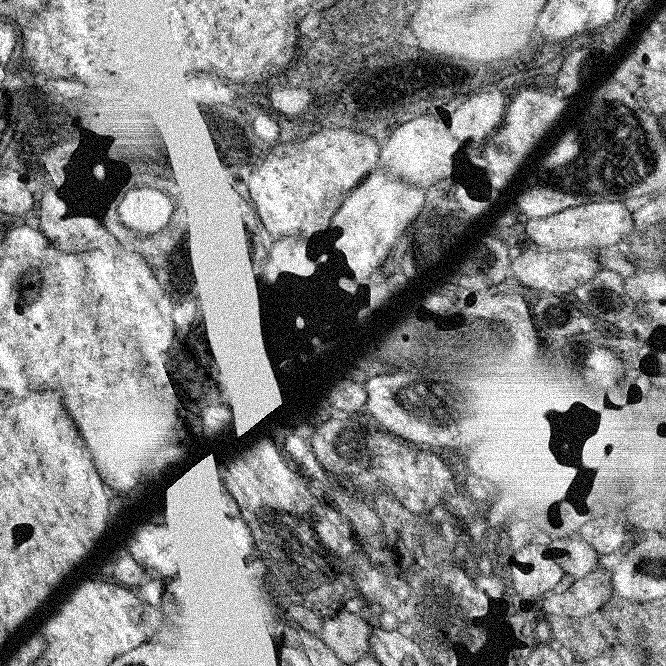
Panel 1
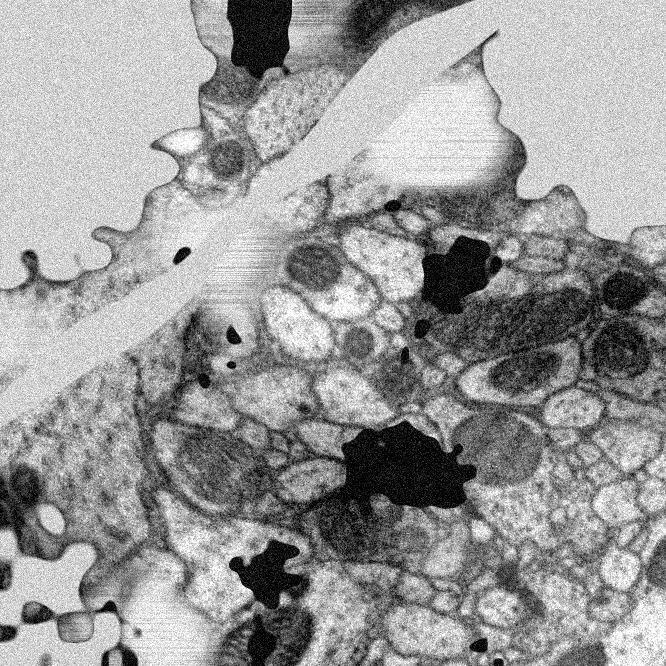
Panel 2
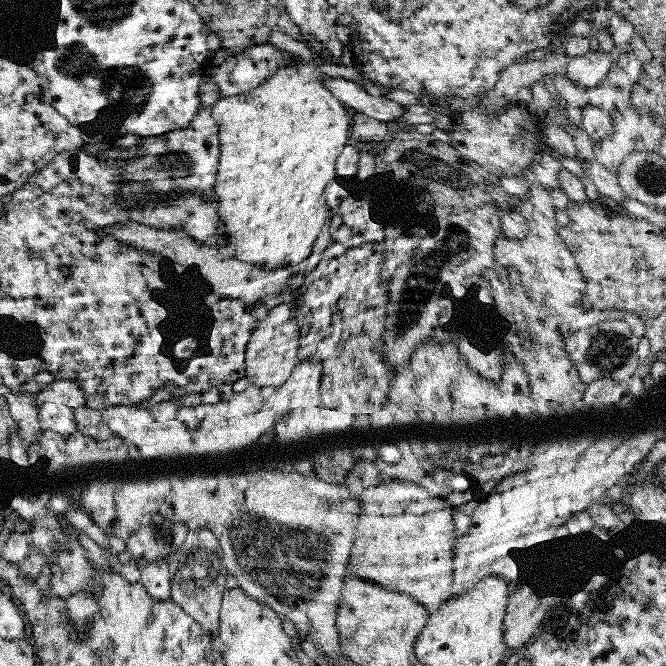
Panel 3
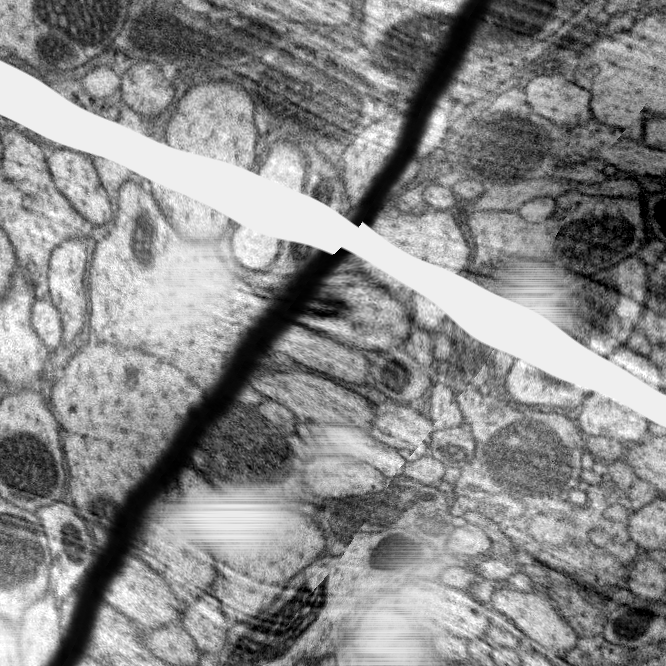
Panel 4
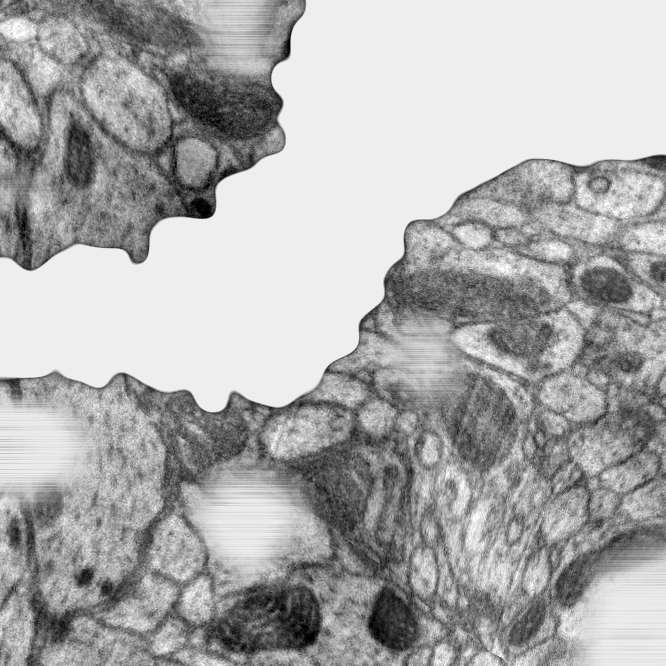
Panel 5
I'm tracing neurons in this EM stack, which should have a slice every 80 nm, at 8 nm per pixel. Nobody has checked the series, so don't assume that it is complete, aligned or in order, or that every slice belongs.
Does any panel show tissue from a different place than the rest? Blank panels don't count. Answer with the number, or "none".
3

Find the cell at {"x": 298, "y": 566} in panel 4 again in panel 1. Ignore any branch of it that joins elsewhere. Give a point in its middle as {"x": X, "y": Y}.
{"x": 84, "y": 624}

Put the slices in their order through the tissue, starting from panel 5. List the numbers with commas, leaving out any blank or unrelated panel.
5, 4, 2, 1

